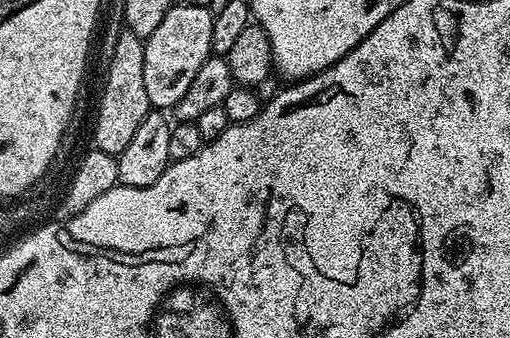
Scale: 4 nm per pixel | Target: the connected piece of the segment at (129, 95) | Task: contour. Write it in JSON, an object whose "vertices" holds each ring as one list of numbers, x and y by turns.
{"vertices":[[122,30,116,38,115,49,108,57,106,85,98,100,98,117,94,120,94,140,97,151,119,153,132,142,132,134,140,122,151,112,148,93,144,90,144,40,143,37]]}

